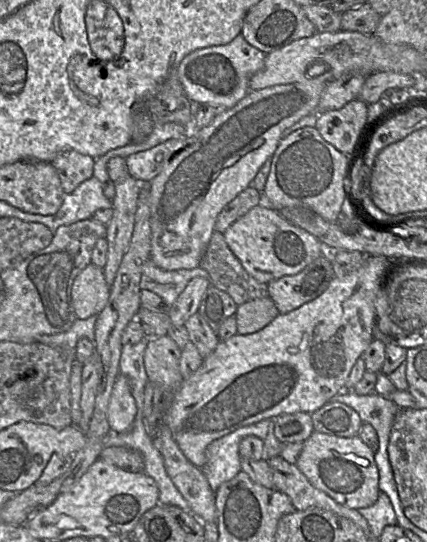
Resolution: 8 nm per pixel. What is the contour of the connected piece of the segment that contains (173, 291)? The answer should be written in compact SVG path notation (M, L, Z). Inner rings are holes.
M149 259L143 266L140 288L159 295L171 307L188 283L195 277L210 280L209 273L198 266L193 269L164 270Z

